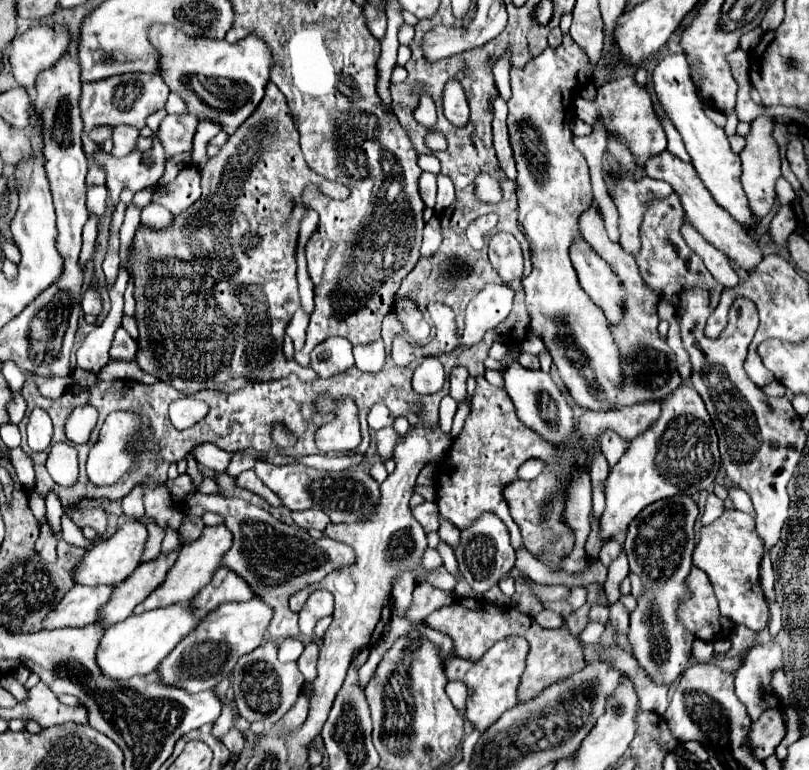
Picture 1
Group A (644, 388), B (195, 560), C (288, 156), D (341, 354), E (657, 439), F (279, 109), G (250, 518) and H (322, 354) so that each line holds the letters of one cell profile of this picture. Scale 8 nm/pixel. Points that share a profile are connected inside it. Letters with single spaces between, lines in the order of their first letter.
A
B
C F
D H
E
G

